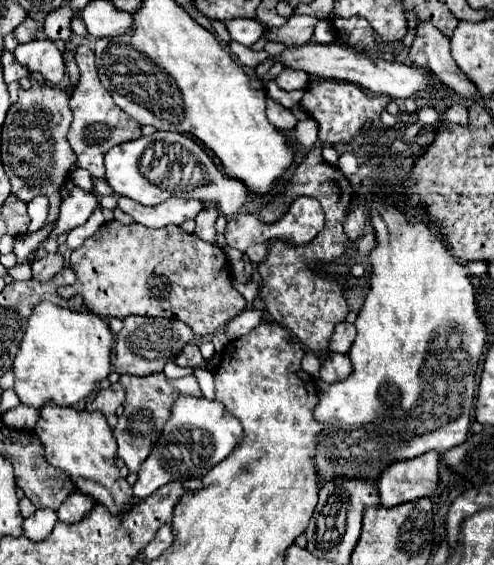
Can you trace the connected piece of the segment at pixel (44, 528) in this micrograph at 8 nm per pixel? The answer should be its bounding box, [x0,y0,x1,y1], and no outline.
[24,507,58,541]

